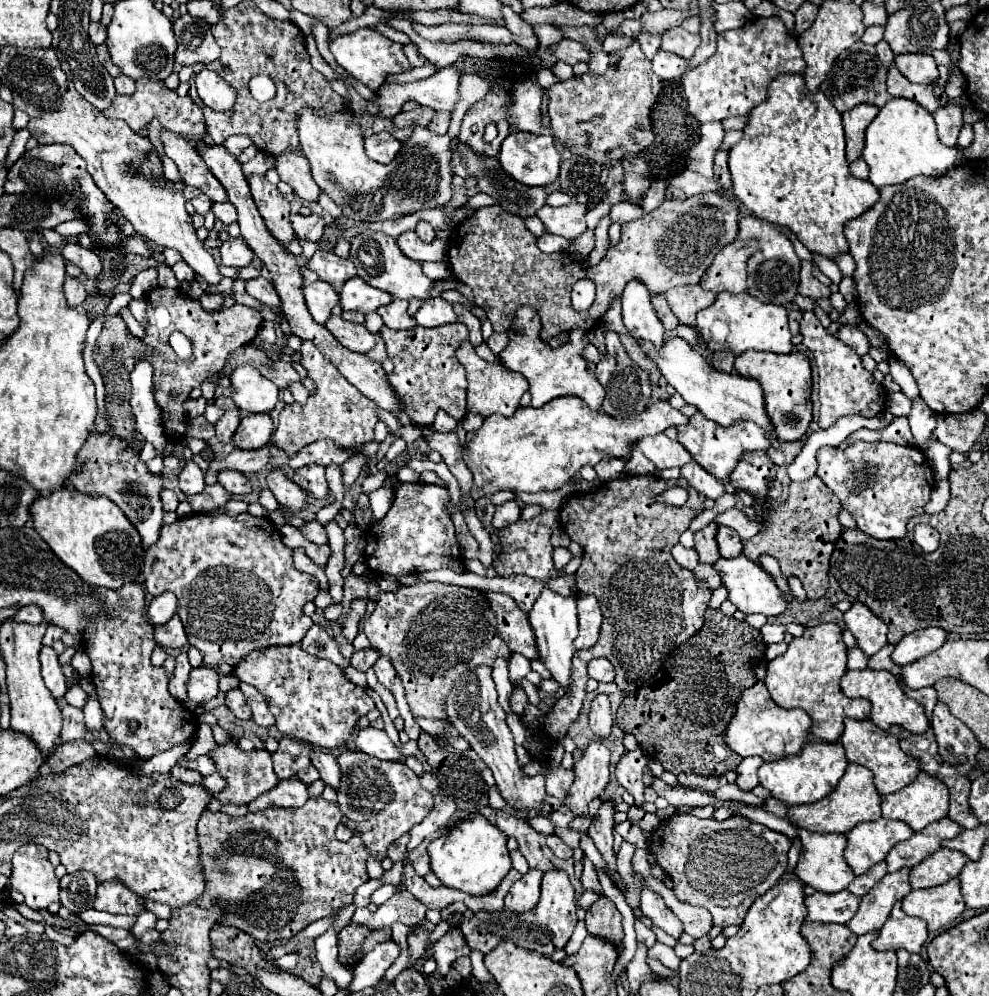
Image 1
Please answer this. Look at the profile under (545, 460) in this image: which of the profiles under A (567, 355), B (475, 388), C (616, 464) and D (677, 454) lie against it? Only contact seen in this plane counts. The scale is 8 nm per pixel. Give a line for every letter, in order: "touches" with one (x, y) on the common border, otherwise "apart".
A: touches (568, 395)
B: touches (503, 414)
C: touches (609, 457)
D: touches (648, 435)

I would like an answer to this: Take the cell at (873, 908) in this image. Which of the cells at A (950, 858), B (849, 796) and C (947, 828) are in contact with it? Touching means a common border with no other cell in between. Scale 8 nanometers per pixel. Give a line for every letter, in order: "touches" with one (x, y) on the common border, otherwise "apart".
A: touches (908, 880)
B: apart
C: touches (900, 869)

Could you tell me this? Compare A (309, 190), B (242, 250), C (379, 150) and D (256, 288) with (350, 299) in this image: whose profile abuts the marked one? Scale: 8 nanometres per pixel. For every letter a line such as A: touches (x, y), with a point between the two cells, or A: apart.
A: apart
B: apart
C: apart
D: apart

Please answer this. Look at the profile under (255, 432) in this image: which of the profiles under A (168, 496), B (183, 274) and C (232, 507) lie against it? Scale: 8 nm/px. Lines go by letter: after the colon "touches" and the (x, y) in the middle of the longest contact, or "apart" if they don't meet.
A: apart
B: apart
C: apart

